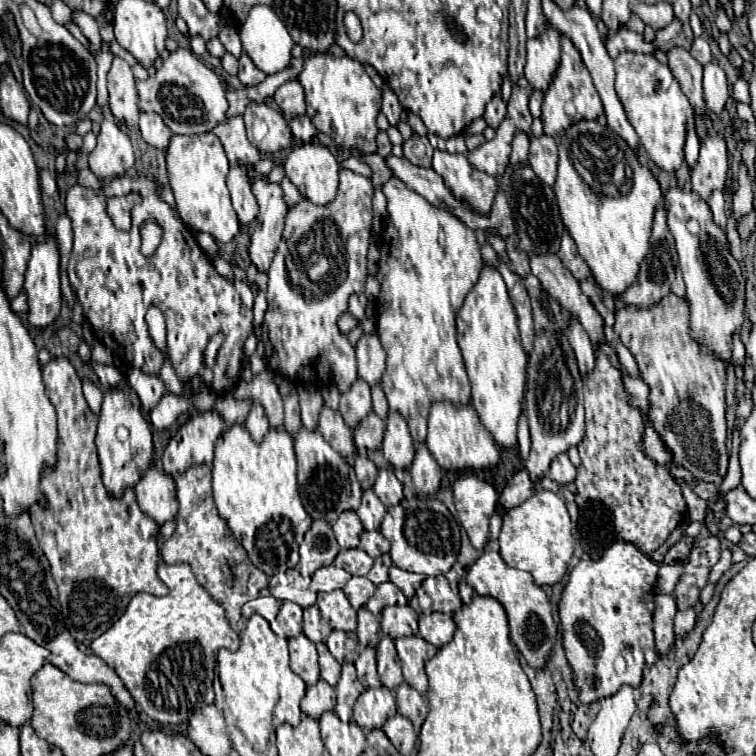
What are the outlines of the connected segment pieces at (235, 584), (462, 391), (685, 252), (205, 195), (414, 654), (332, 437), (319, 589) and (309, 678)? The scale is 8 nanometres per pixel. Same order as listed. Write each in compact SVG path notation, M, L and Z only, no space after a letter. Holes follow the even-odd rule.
M192 465L184 473L176 475L176 495L180 501L180 511L176 517L176 531L160 549L166 563L188 563L194 571L198 583L208 591L208 595L222 603L226 617L232 627L240 621L240 609L246 601L258 597L258 591L266 587L266 575L252 567L244 547L234 539L226 521L218 515L212 499L212 471L208 465Z
M396 177L384 183L382 191L387 199L387 223L381 234L380 260L376 273L376 279L382 285L376 311L378 337L386 351L386 371L380 383L386 393L390 411L402 413L402 417L408 421L412 439L422 443L432 401L450 399L454 403L470 403L471 386L456 341L454 317L464 303L464 297L478 281L482 257L474 231L468 229L456 215L430 205L422 195L408 189Z
M668 189L664 193L668 203L666 207L666 221L668 229L676 241L676 251L680 259L680 269L686 281L686 299L690 303L690 327L692 337L708 345L718 353L722 359L730 359L728 341L732 333L740 333L744 325L744 285L746 279L740 273L736 259L724 251L726 235L722 229L712 221L712 213L696 193L684 193L682 189ZM696 219L700 231L692 235L686 229L686 221Z
M214 133L174 135L168 145L166 161L180 219L198 233L208 233L220 243L230 243L238 235L240 223L226 187L228 159L220 139Z
M410 635L410 637L396 639L396 649L402 661L406 683L412 685L420 695L424 695L428 691L424 663L436 655L436 647L432 647L428 641L424 641L418 635Z
M322 407L318 427L316 431L322 433L322 437L342 455L348 457L354 453L354 443L352 443L352 429L344 423L342 415L330 407Z
M328 565L328 567L320 567L314 575L312 575L312 583L310 583L310 589L316 591L316 593L328 593L328 591L336 591L336 589L342 589L348 579L352 575L346 573L344 569L338 569L334 565Z
M298 635L288 639L288 647L290 647L290 669L296 675L300 675L306 685L314 685L320 679L316 645L306 635Z

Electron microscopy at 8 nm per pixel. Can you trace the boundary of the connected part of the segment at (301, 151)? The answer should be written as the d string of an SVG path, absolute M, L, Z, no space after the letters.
M320 143L294 147L284 161L286 177L304 199L316 205L328 205L336 197L338 169L336 157Z

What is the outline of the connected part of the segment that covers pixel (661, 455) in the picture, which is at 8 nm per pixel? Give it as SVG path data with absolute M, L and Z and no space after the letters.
M644 417L644 425L646 425L646 435L644 435L644 451L656 461L656 463L664 463L668 465L670 461L670 453L666 451L666 447L662 445L658 433L652 429L652 425L648 423L648 417Z

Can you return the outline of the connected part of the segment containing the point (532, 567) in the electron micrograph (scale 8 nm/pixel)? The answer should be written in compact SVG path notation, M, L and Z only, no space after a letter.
M540 489L522 505L510 509L504 515L500 541L500 555L506 565L528 571L536 585L554 585L566 573L566 567L572 559L572 533L570 533L570 515L566 511L564 499L552 491Z

